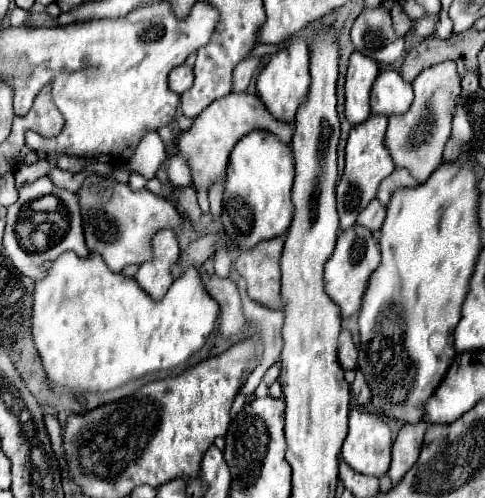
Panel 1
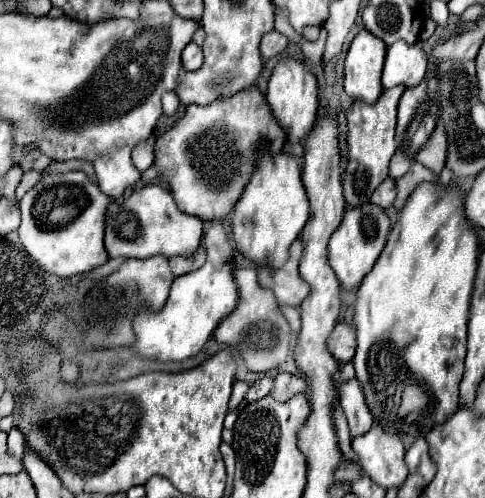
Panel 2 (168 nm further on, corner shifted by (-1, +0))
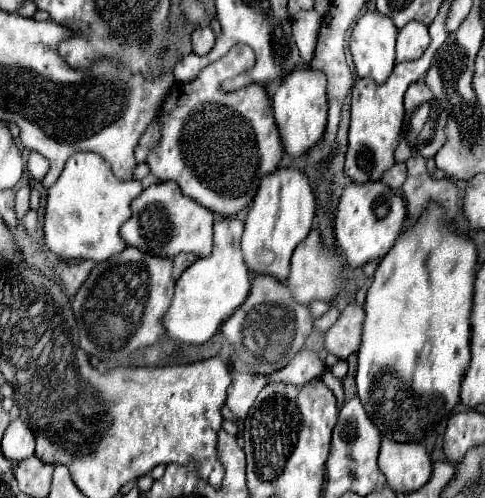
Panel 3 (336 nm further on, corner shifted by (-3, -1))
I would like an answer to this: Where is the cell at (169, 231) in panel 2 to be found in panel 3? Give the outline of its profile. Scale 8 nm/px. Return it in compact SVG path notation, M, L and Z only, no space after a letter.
M159 182L145 188L141 196L133 200L133 216L121 226L121 236L129 246L153 256L175 258L181 252L209 256L213 250L213 216L209 208L185 196L177 182Z

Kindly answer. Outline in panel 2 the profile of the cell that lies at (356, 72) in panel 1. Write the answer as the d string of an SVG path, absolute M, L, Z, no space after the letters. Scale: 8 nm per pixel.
M365 29L357 33L345 59L345 91L353 101L373 105L379 99L385 53L383 41L371 37Z

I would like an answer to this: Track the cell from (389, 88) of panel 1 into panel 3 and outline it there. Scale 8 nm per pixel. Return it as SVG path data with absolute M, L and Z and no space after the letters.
M419 20L407 22L397 36L397 62L405 60L417 60L423 56L423 52L429 46L429 30L427 24Z

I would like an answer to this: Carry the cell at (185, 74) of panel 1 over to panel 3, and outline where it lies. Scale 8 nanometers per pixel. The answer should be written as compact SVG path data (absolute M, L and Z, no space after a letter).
M201 26L193 32L193 52L195 54L207 54L215 44L215 34L211 26Z

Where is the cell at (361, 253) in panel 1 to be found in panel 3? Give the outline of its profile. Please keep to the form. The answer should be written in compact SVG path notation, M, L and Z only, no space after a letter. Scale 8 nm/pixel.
M383 180L365 182L365 184L349 182L343 188L335 216L335 240L347 264L359 268L373 258L385 256L399 236L405 214L407 208L403 196L391 190Z

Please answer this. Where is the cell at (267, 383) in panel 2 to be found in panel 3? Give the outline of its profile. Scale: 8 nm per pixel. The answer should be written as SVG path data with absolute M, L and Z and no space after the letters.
M233 372L233 382L227 390L227 406L239 418L245 420L249 408L253 406L257 394L267 384L265 376L249 374L249 372Z

